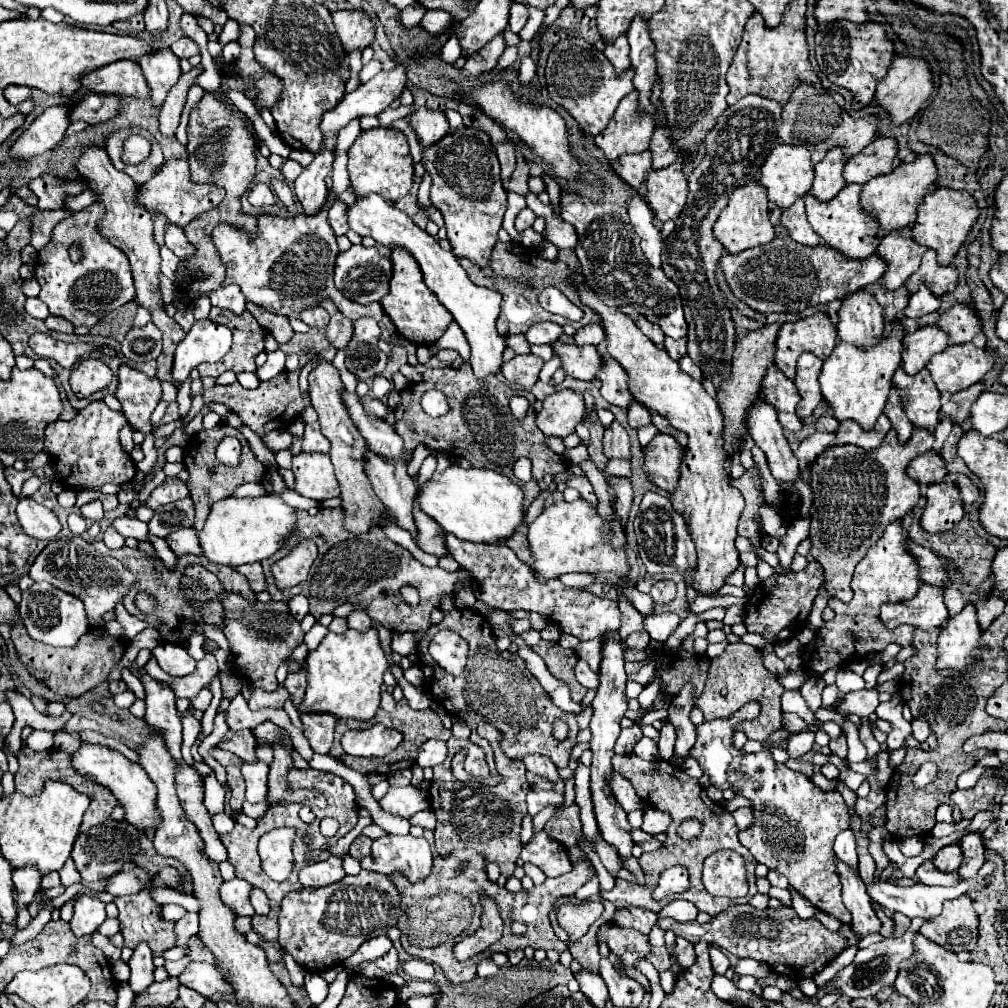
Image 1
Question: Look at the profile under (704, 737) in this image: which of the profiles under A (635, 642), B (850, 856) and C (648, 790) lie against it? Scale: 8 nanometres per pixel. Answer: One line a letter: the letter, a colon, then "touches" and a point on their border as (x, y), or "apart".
A: apart
B: touches (835, 837)
C: touches (746, 848)

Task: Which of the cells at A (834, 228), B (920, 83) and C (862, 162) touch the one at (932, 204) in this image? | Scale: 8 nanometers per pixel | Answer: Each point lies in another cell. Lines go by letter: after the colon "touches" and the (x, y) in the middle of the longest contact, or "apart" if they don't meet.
A: apart
B: apart
C: apart

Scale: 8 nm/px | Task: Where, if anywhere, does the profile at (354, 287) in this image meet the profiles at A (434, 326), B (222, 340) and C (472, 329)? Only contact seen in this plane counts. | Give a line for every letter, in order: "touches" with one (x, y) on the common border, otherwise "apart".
A: touches (391, 277)
B: apart
C: touches (384, 246)

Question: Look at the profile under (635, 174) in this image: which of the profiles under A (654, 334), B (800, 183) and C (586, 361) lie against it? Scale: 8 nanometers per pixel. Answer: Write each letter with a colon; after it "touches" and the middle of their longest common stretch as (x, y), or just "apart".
A: apart
B: apart
C: apart

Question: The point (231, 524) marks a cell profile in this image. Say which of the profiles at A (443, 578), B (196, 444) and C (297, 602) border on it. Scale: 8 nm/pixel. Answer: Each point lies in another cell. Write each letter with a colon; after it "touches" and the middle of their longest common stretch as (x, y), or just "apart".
A: touches (294, 528)
B: touches (209, 511)
C: apart

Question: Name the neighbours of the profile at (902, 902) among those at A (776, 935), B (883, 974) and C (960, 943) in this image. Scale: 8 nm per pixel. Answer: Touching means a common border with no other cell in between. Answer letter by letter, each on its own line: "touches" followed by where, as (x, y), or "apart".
A: apart
B: touches (919, 917)
C: touches (947, 899)

